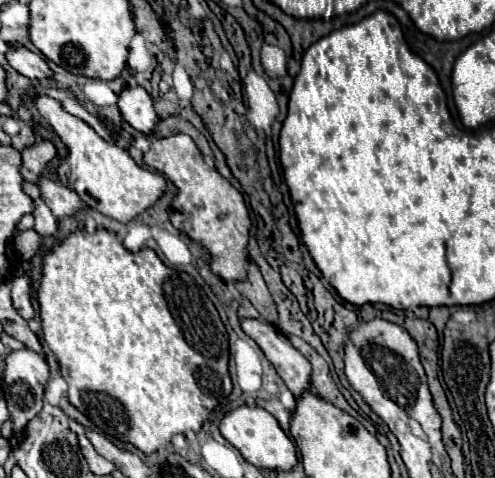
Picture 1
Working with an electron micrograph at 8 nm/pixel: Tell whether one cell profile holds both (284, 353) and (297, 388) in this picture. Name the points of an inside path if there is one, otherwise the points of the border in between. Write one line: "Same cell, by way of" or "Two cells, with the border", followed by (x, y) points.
Same cell, by way of (303, 373)

